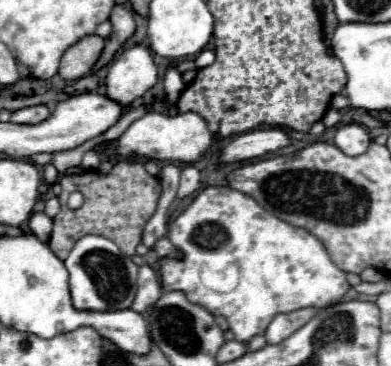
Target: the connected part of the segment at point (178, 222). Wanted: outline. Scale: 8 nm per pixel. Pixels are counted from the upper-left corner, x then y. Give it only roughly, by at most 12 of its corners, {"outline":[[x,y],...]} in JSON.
{"outline":[[230,187],[170,223],[164,291],[236,341],[350,289],[324,243]]}

